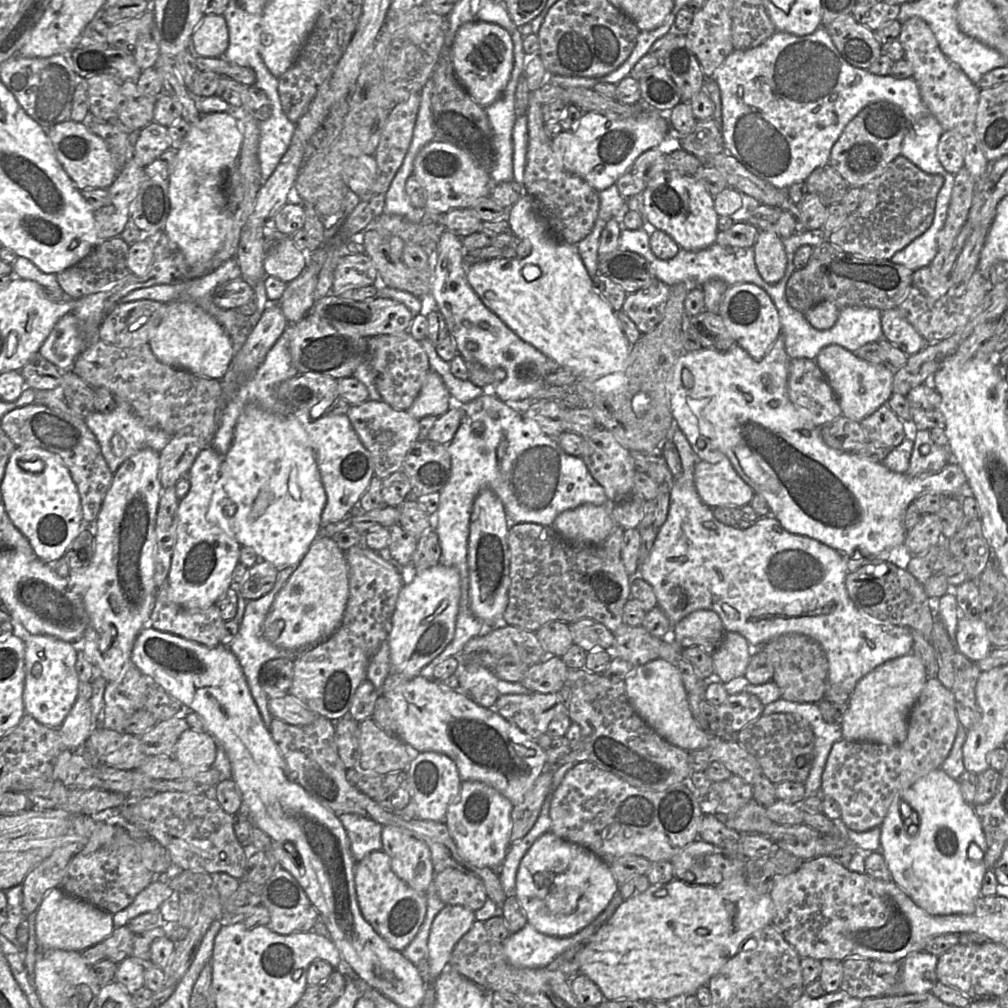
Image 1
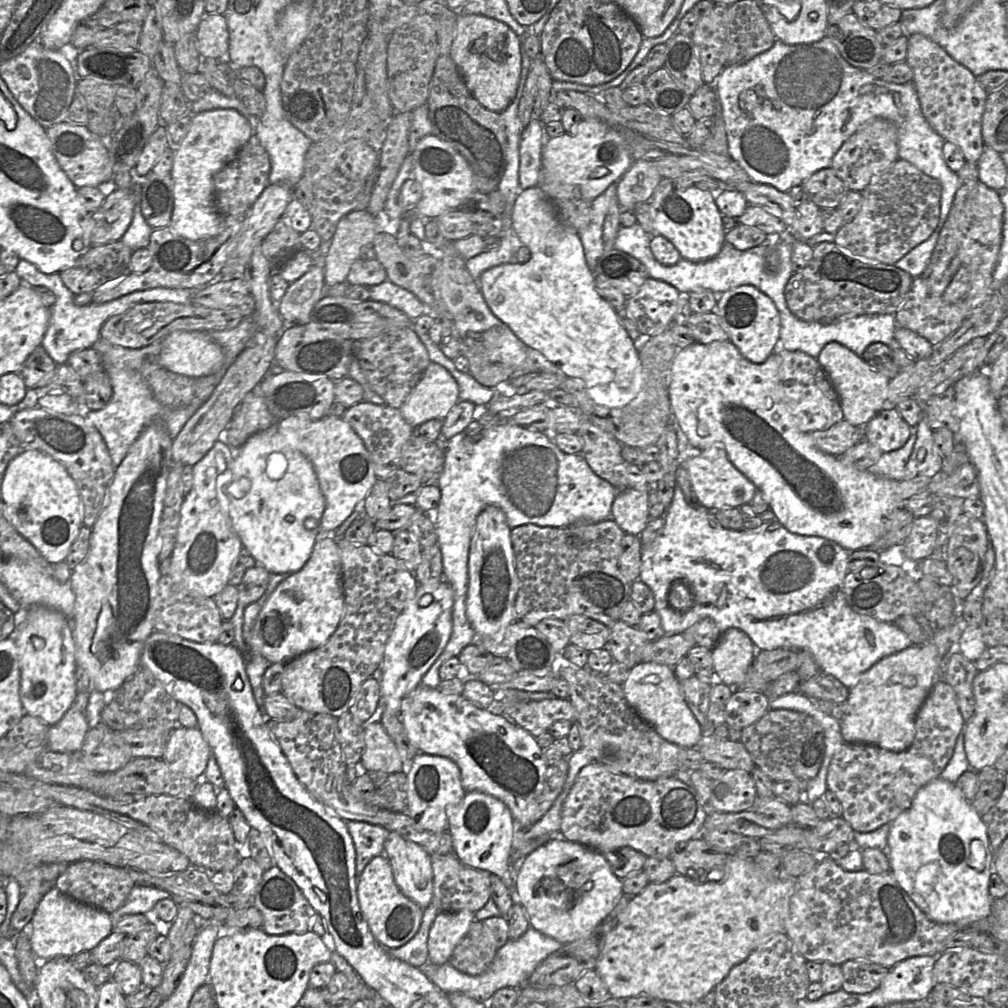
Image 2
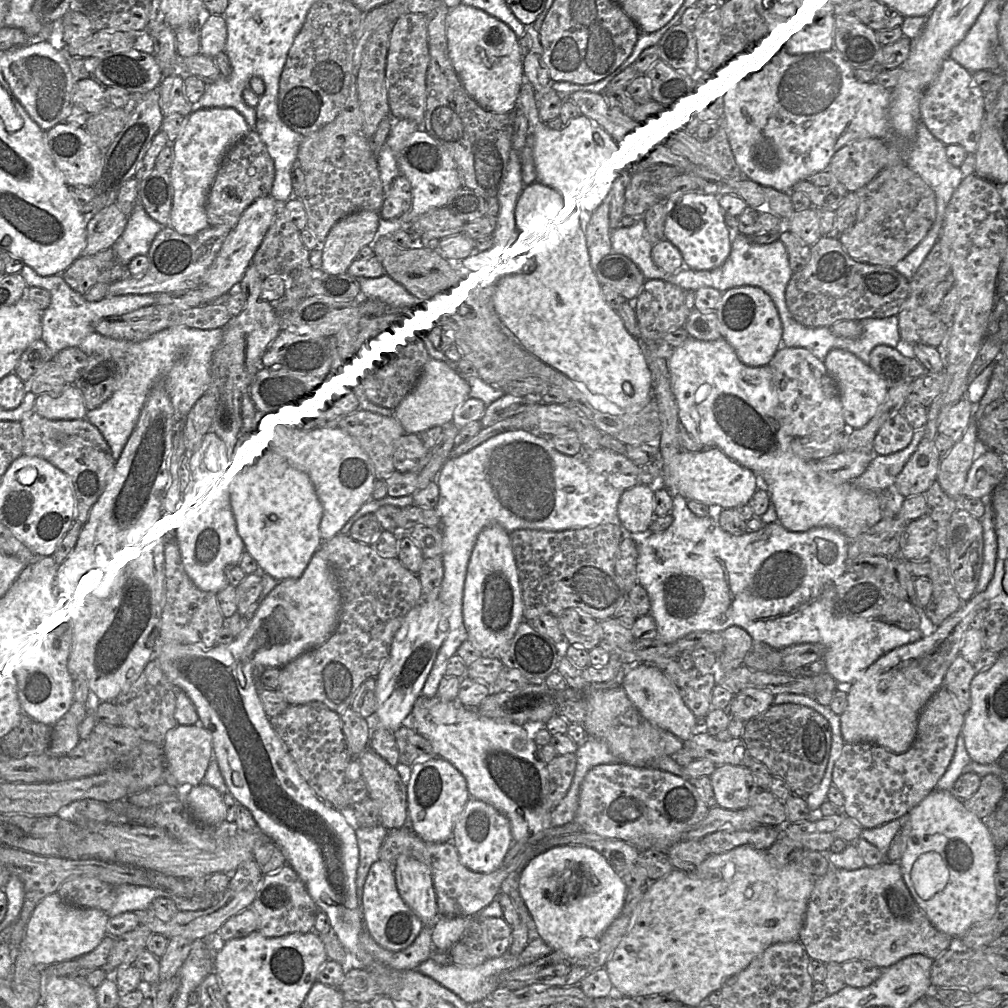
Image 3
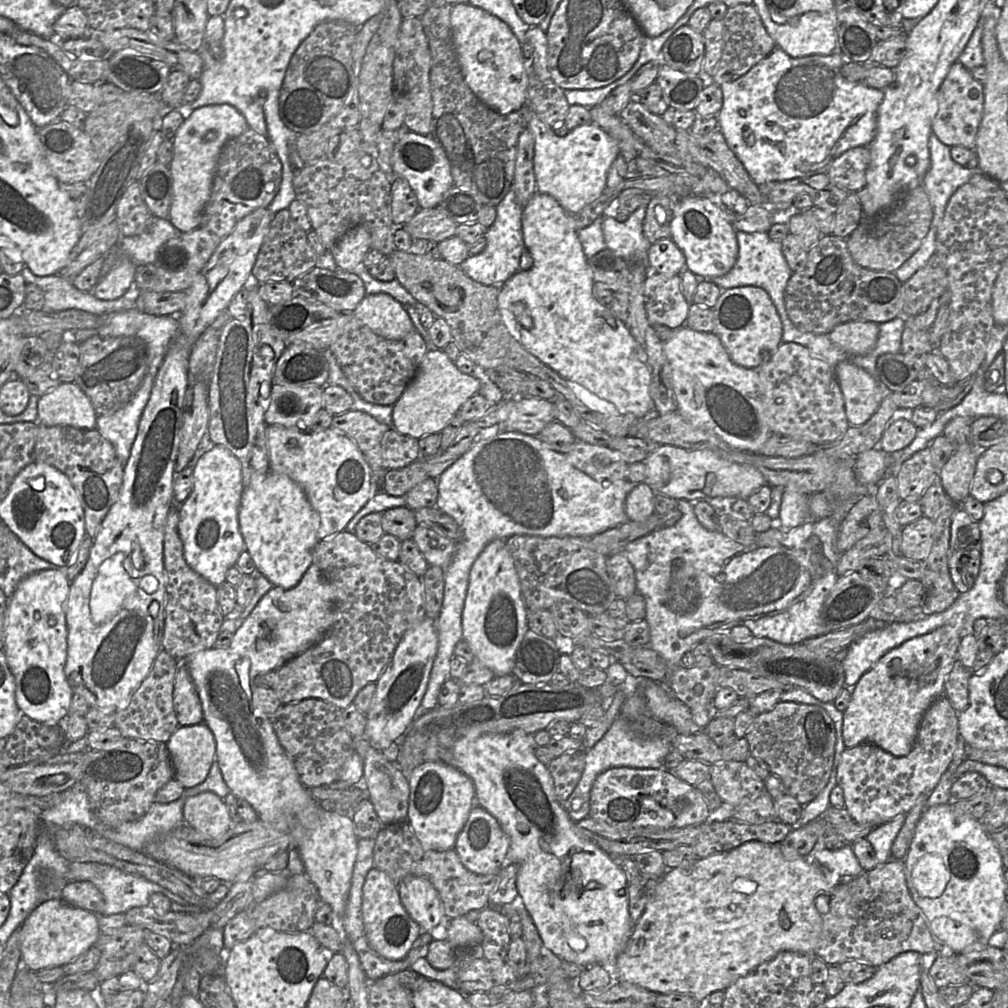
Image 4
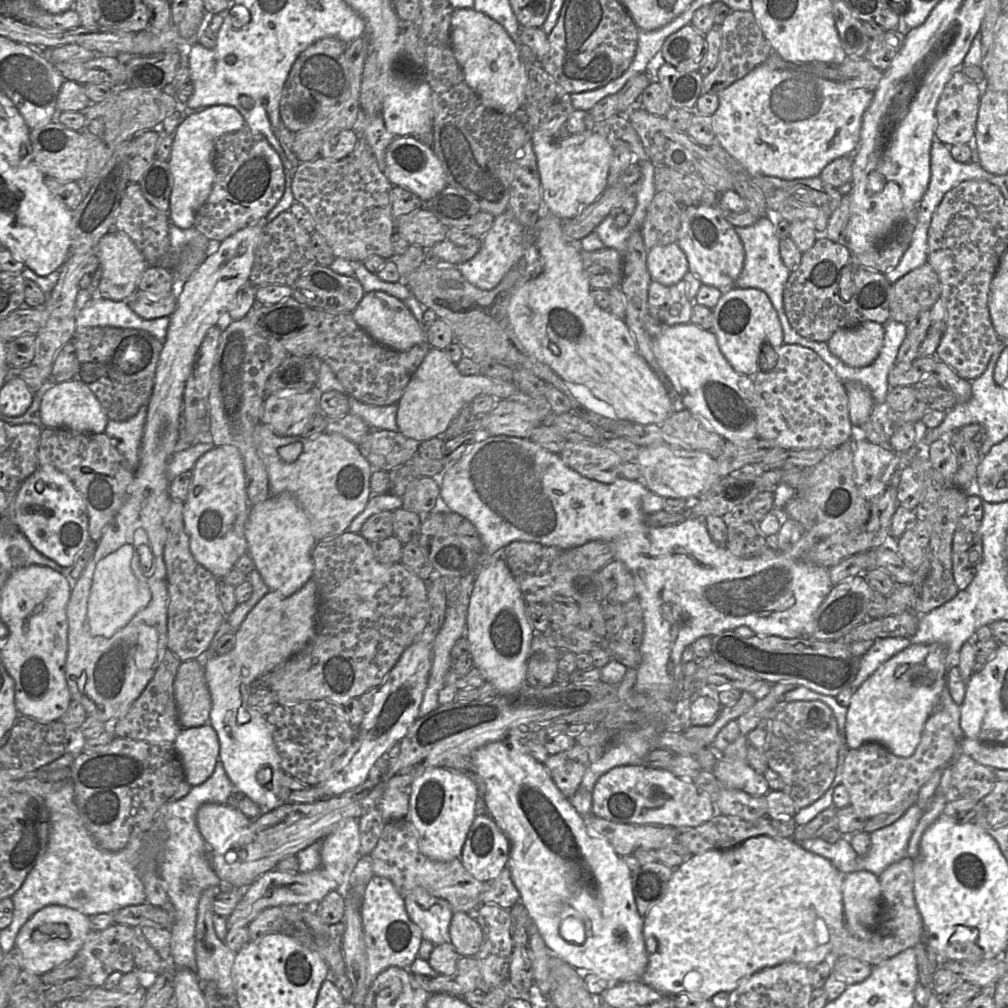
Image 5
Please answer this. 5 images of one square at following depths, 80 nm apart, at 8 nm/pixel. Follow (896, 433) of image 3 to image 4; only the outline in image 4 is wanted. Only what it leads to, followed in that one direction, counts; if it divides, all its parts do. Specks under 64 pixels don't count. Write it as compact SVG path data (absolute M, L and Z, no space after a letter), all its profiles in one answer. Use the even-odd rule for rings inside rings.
M900 412L883 431L878 447L888 453L901 450L913 441L917 430L908 412Z

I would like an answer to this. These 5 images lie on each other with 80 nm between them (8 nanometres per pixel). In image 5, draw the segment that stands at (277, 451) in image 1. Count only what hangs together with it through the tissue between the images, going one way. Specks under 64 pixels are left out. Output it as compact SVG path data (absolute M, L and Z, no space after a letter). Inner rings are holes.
M291 495L270 496L264 502L252 505L245 524L245 537L248 543L248 553L254 566L270 590L278 591L288 597L301 589L313 577L313 548L317 541L312 535L305 511Z

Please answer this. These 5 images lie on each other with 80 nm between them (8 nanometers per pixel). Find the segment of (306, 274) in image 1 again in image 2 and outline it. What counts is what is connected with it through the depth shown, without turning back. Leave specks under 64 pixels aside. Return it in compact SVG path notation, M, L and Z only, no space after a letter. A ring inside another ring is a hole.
M313 263L303 276L289 284L277 308L285 325L303 325L310 322L315 304L323 297L324 265Z

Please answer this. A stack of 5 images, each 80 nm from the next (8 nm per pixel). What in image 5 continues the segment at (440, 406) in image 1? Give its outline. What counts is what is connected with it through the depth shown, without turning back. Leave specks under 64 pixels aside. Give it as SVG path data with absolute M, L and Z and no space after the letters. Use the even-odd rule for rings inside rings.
M430 348L397 402L398 431L418 442L440 437L446 432L457 412L464 405L470 404L476 396L490 395L497 400L503 400L517 393L512 381L492 379L480 374L462 375L444 350Z

